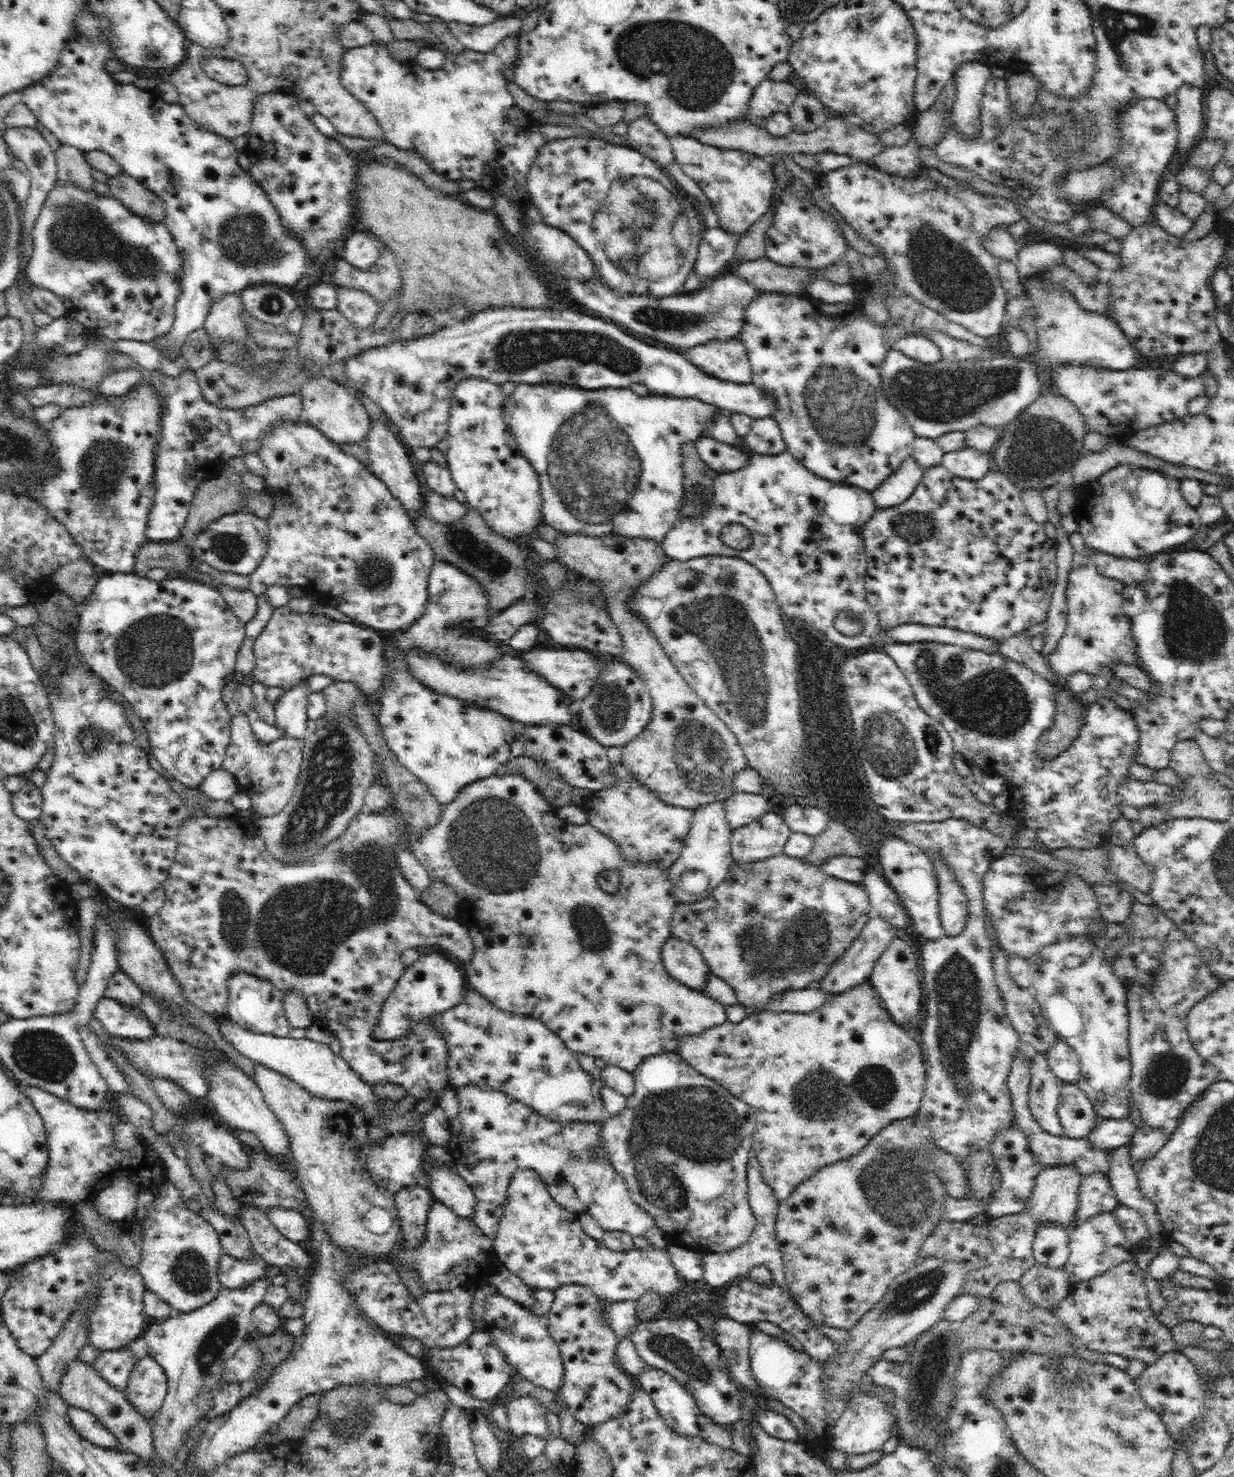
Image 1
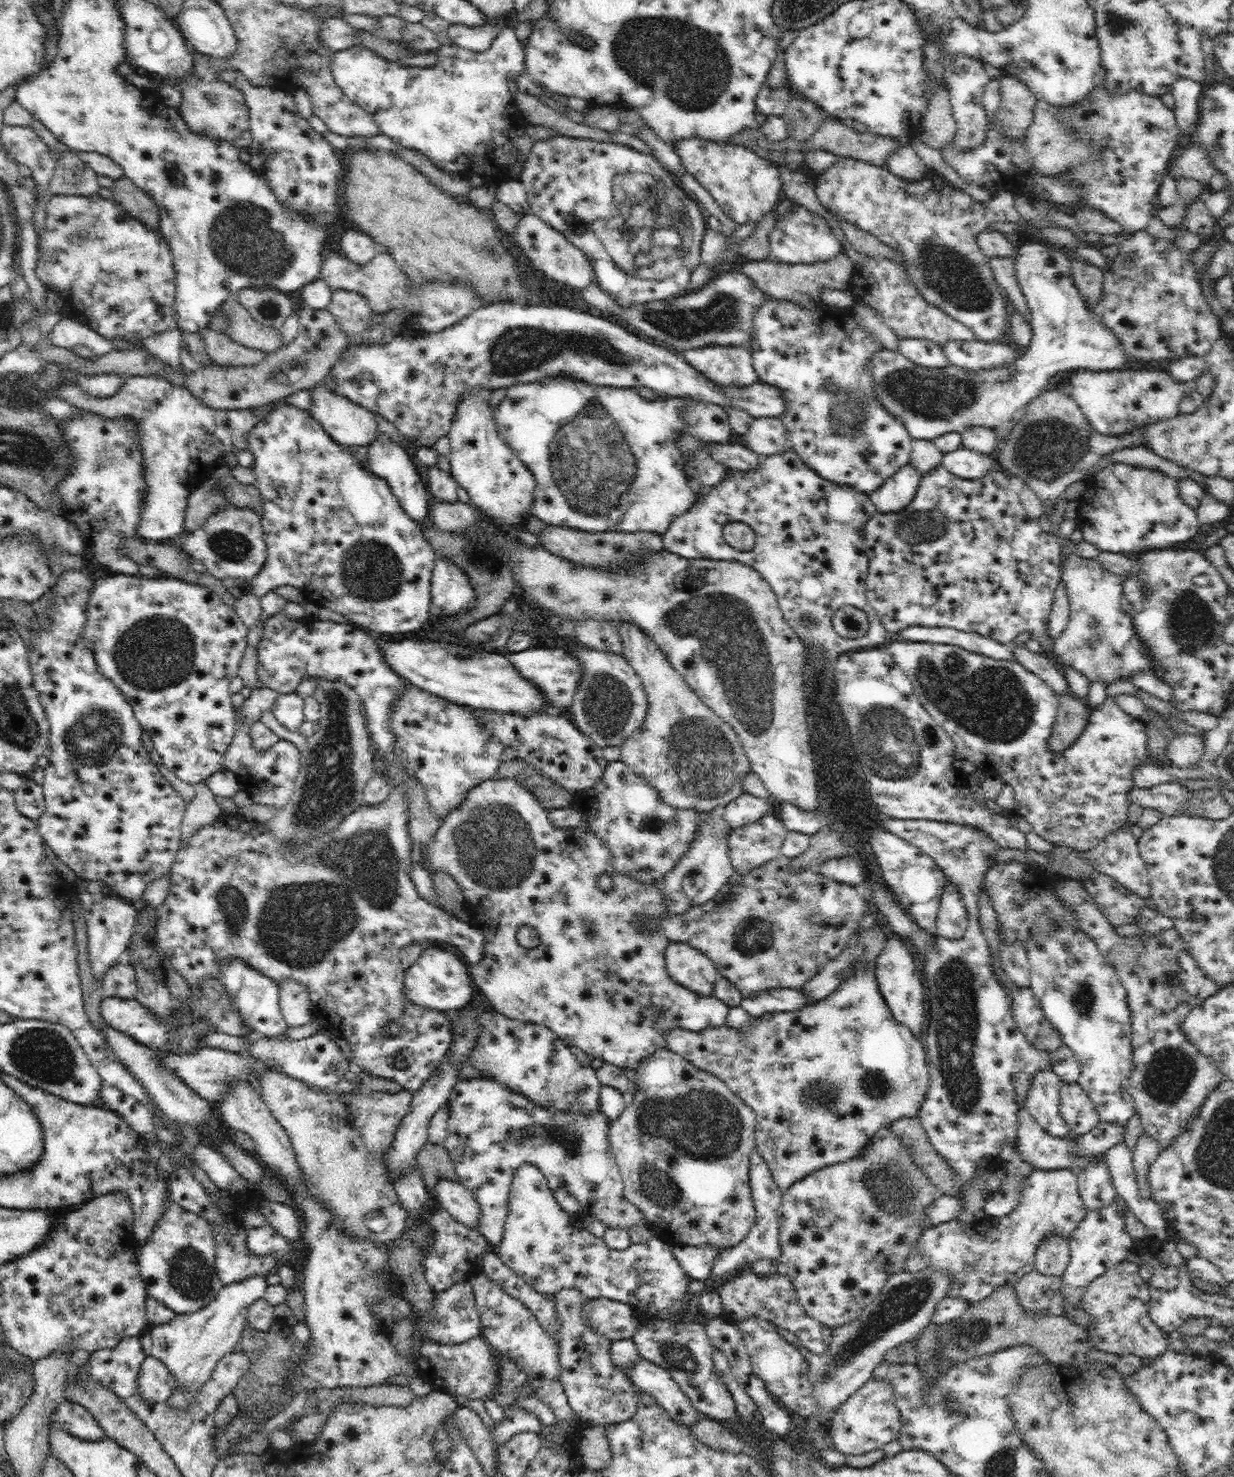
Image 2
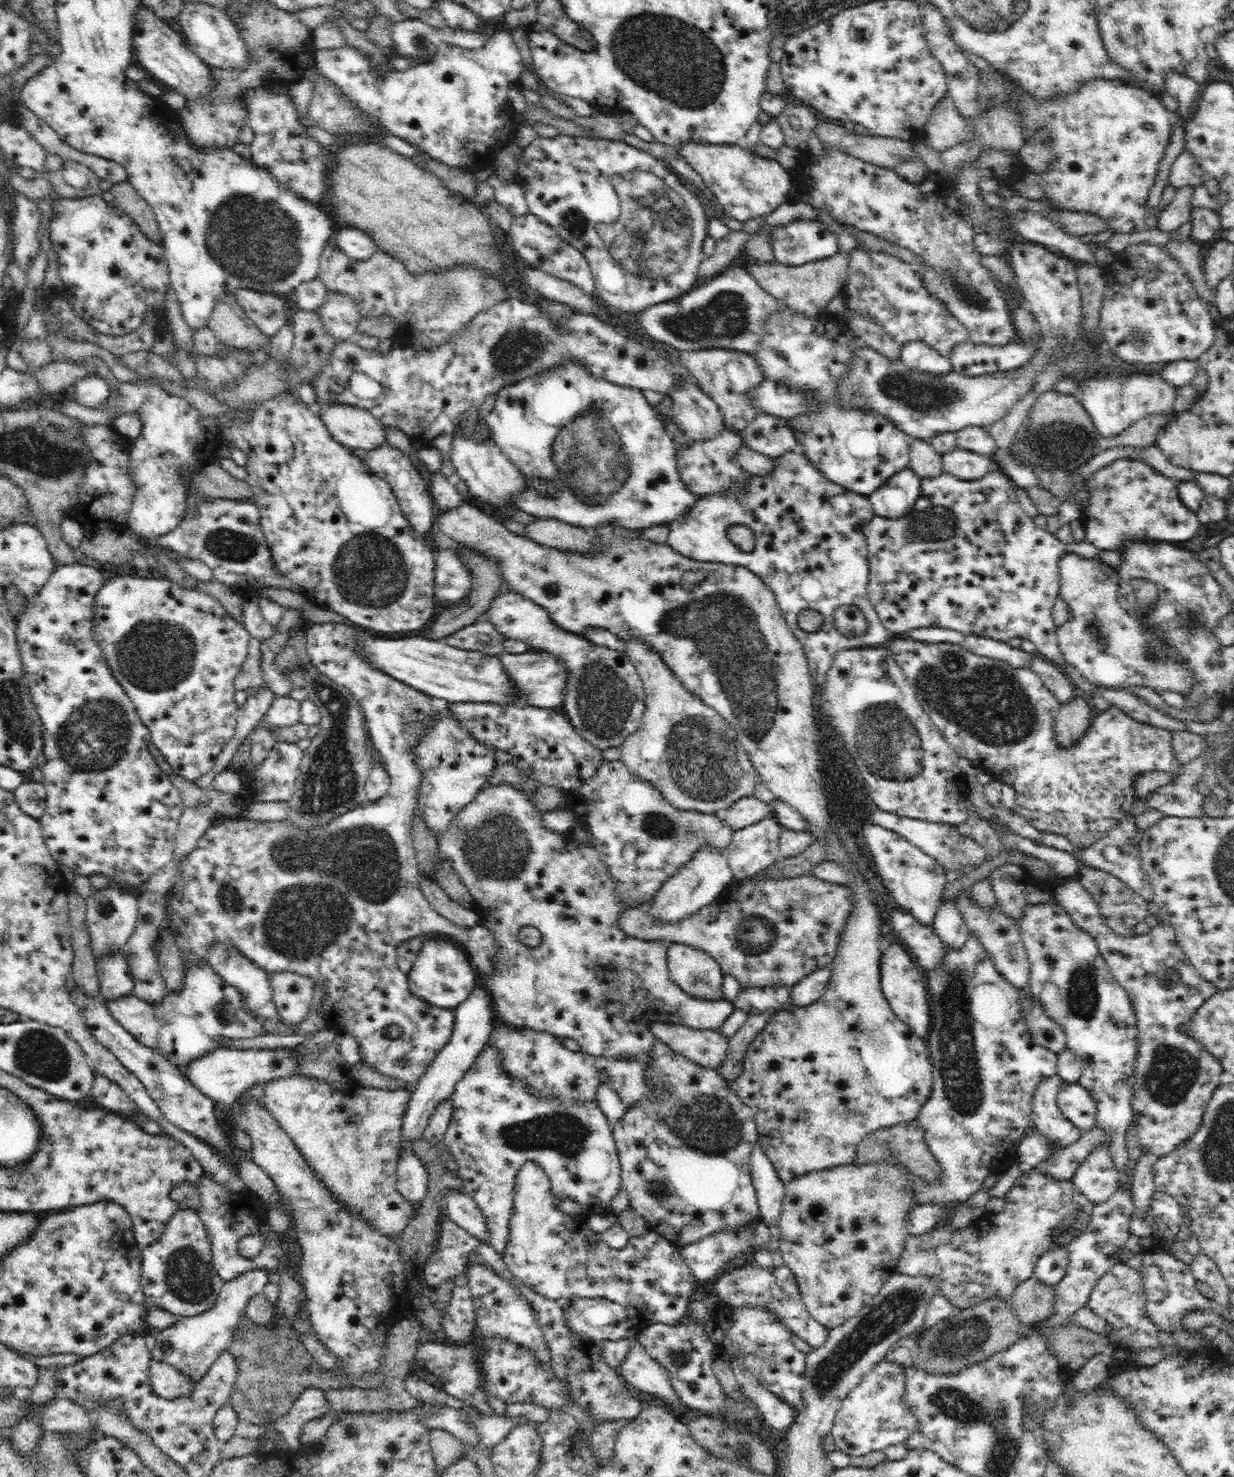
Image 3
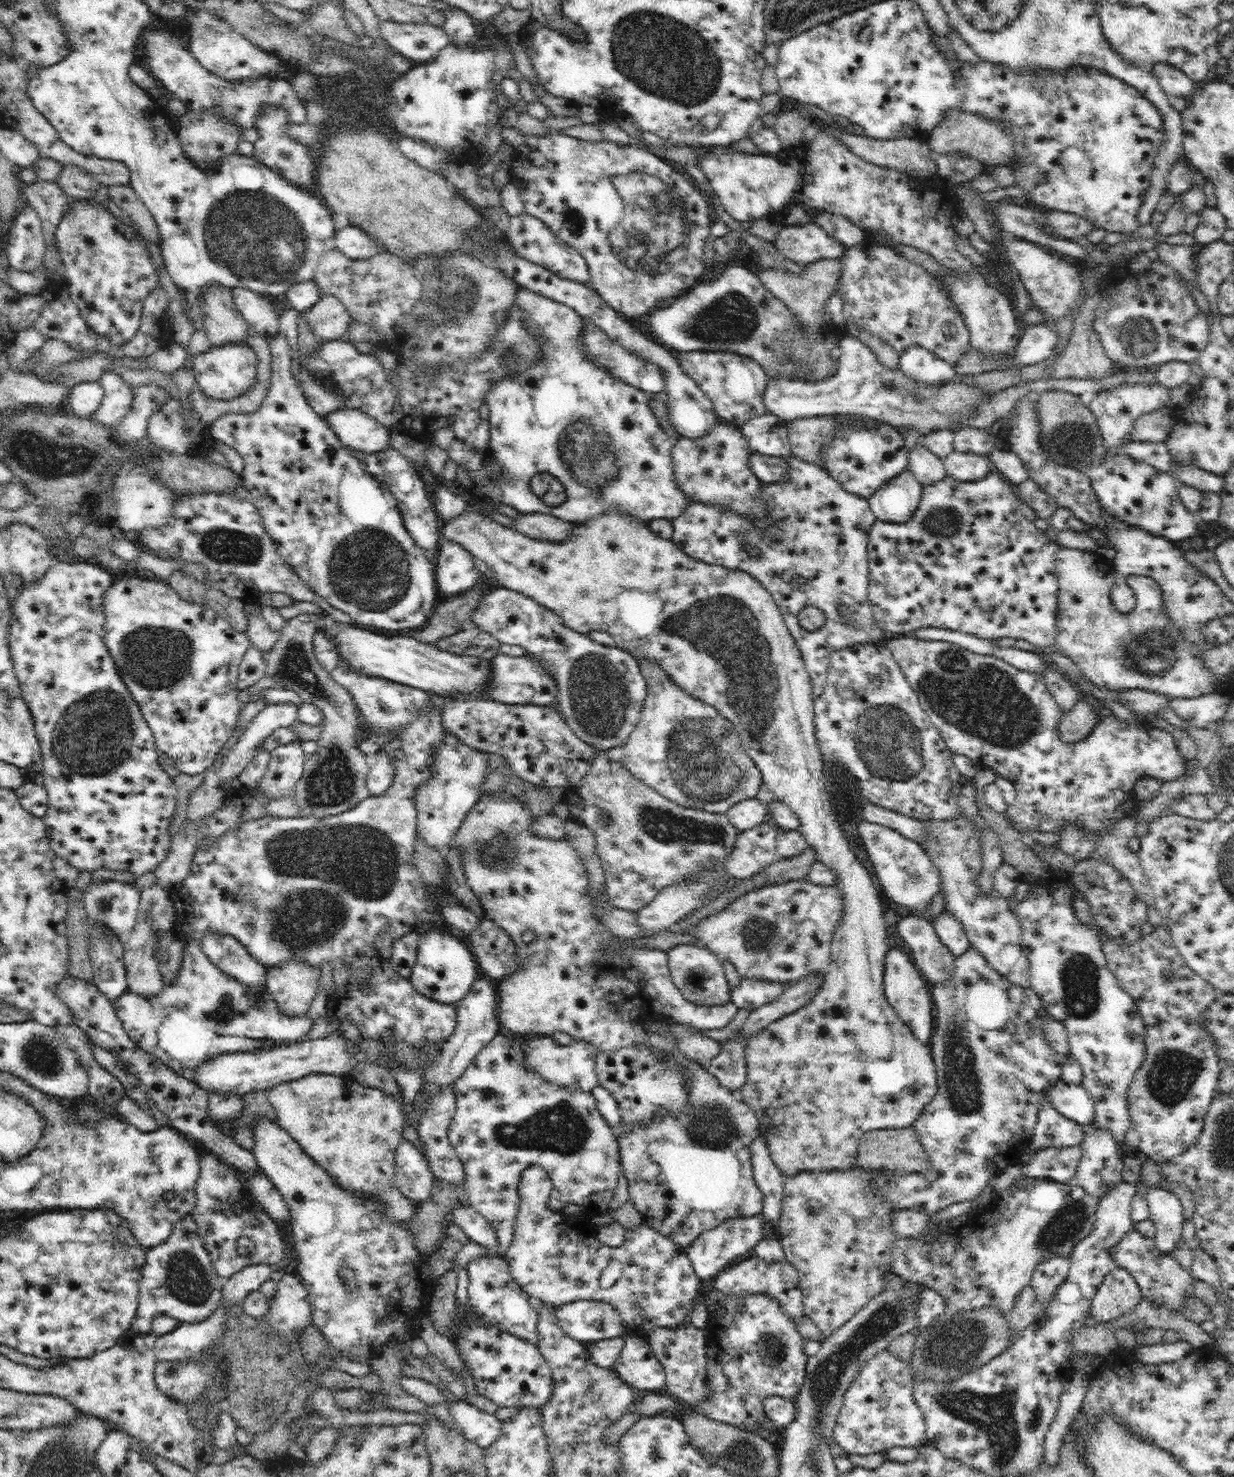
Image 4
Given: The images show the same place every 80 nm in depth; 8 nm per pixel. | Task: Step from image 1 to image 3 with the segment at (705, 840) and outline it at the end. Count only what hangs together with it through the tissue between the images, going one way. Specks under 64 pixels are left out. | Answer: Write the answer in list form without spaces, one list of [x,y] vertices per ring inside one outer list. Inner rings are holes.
[[[700,848],[694,852],[686,865],[678,869],[656,893],[650,902],[648,914],[658,922],[680,922],[682,918],[698,912],[707,904],[718,899],[719,894],[734,880],[725,853],[711,848]]]

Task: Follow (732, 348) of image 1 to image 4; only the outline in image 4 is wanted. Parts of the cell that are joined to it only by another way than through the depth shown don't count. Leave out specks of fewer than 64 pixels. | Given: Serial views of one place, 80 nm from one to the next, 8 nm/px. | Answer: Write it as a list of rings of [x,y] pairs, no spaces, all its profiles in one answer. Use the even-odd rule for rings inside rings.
[[[698,350],[680,352],[681,367],[693,378],[698,387],[712,401],[715,413],[729,424],[742,426],[749,418],[766,413],[763,397],[767,388],[768,376],[765,370],[751,358],[734,352],[721,350]]]

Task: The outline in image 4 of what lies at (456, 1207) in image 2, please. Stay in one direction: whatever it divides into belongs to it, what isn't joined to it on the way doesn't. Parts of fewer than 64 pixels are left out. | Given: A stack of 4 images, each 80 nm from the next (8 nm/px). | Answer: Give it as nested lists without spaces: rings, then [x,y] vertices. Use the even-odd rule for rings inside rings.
[[[459,1205],[450,1212],[449,1220],[454,1222],[470,1238],[470,1242],[478,1243],[486,1249],[496,1251],[498,1238],[492,1226],[480,1215],[472,1205]]]

